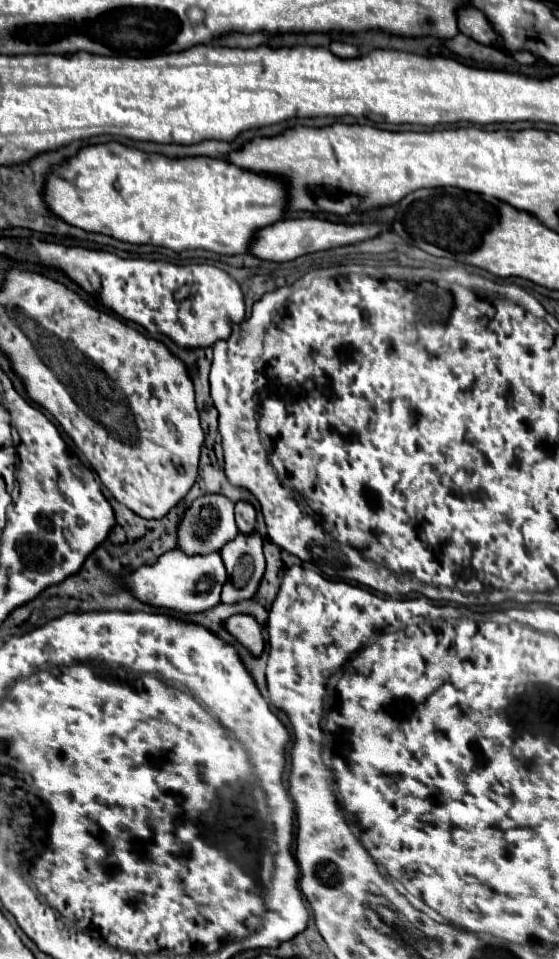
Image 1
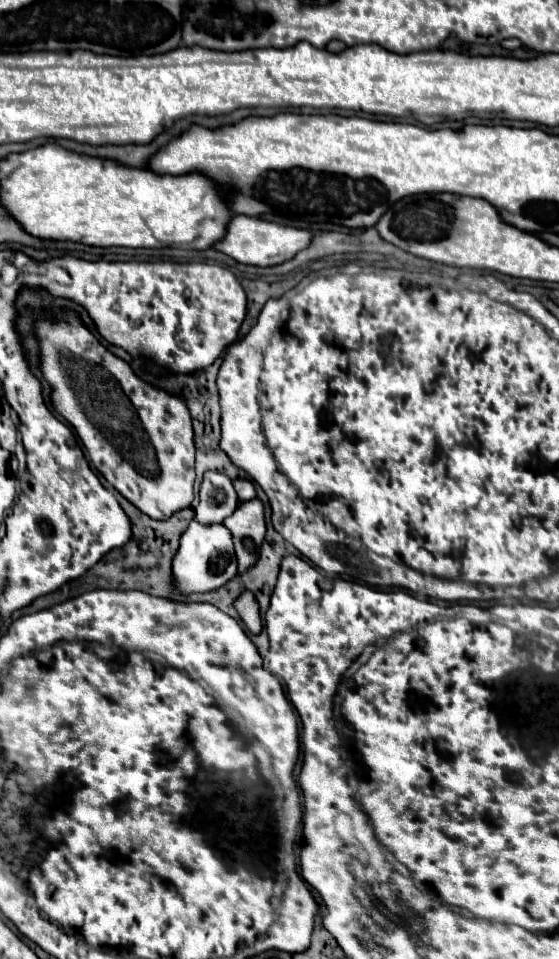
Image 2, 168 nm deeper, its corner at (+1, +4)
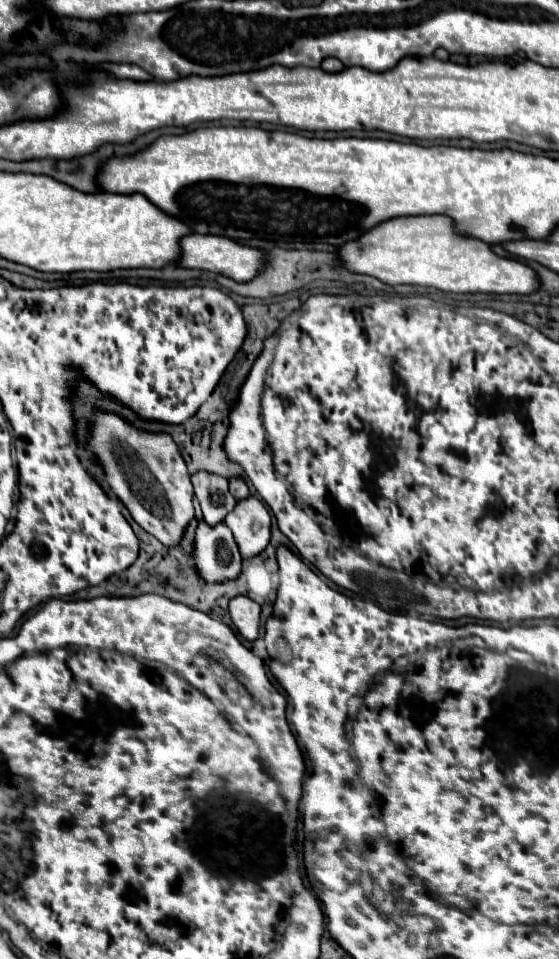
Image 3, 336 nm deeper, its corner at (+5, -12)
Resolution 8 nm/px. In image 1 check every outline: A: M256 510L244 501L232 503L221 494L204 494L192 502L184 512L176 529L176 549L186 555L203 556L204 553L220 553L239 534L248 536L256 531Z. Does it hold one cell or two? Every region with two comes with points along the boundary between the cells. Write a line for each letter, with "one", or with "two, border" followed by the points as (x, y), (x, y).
A: two, border (234, 503), (233, 517), (236, 528), (240, 533)

